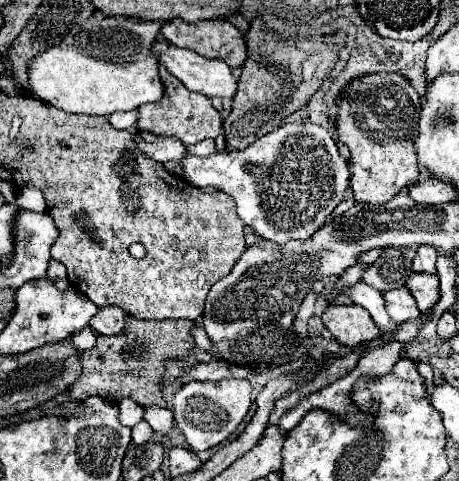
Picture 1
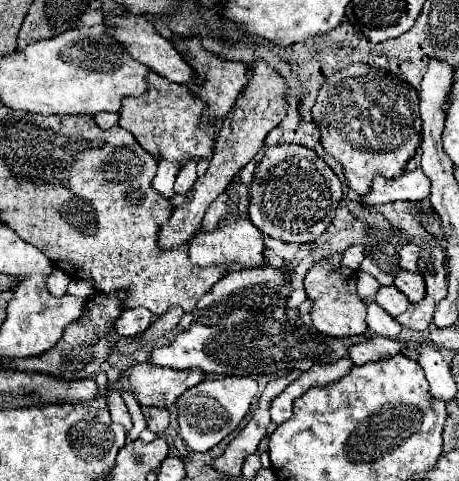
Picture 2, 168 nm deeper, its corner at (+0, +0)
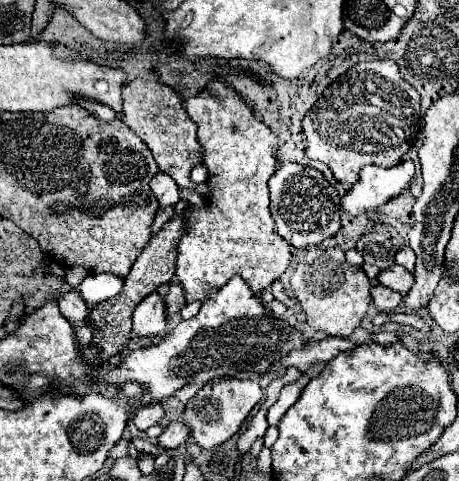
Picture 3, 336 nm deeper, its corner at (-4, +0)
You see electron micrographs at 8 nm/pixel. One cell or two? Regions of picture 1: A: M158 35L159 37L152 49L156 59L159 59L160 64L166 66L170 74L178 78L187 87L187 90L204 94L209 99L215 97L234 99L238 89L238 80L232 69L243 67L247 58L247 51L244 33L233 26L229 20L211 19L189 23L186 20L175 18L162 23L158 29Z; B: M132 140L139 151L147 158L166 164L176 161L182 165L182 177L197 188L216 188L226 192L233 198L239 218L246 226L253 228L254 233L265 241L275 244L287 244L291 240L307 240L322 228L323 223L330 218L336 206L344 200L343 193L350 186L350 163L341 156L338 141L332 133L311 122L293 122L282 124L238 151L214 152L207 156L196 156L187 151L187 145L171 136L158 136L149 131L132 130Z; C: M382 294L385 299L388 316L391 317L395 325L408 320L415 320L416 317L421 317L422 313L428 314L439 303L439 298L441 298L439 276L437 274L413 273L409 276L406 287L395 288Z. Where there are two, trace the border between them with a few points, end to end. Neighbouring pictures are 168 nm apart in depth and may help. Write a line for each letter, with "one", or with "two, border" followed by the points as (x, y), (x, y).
A: two, border (159, 36), (174, 45), (196, 51), (206, 57), (222, 59), (232, 68)
B: one
C: two, border (406, 286), (416, 301), (416, 306), (422, 312)

